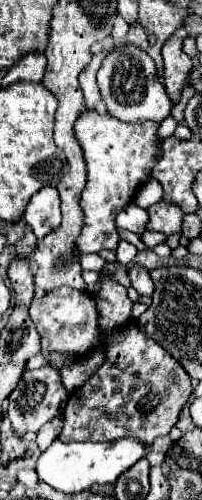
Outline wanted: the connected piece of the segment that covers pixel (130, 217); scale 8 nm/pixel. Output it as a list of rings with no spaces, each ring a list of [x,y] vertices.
[[[128,204],[128,208],[124,208],[116,216],[118,228],[126,228],[136,234],[142,234],[146,230],[146,222],[148,222],[148,212],[144,208],[140,208],[138,204]]]

